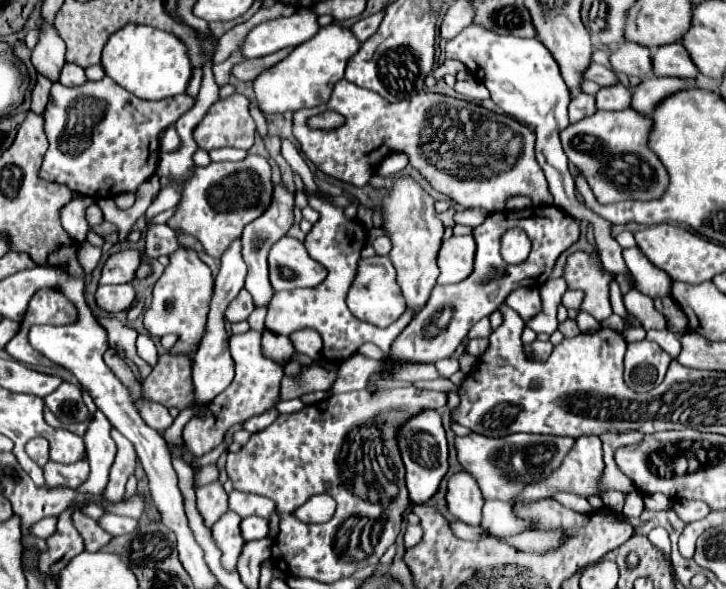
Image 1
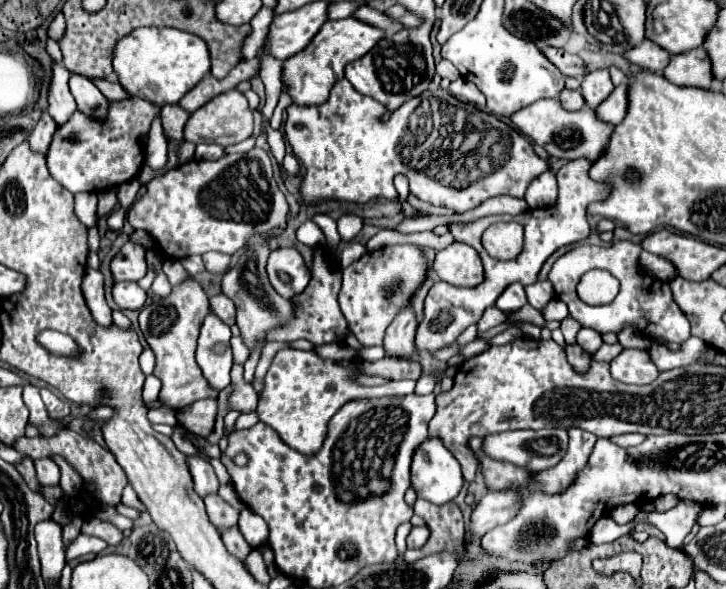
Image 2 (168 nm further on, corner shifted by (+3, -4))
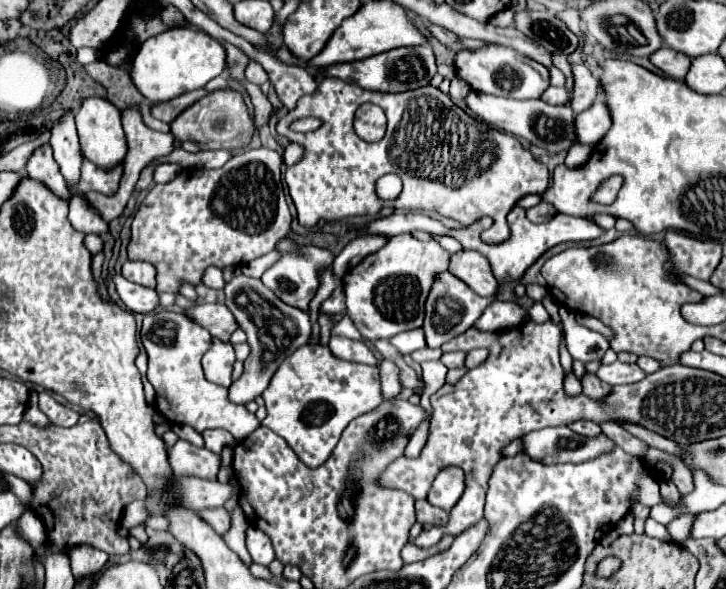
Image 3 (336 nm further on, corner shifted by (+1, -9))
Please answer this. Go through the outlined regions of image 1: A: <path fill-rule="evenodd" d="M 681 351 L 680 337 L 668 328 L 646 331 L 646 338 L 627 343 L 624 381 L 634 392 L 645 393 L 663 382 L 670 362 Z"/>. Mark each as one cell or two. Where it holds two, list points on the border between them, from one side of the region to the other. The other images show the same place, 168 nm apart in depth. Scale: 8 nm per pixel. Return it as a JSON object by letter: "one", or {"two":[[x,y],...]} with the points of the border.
{"A":{"two":[[645,339],[655,341],[673,359]]}}

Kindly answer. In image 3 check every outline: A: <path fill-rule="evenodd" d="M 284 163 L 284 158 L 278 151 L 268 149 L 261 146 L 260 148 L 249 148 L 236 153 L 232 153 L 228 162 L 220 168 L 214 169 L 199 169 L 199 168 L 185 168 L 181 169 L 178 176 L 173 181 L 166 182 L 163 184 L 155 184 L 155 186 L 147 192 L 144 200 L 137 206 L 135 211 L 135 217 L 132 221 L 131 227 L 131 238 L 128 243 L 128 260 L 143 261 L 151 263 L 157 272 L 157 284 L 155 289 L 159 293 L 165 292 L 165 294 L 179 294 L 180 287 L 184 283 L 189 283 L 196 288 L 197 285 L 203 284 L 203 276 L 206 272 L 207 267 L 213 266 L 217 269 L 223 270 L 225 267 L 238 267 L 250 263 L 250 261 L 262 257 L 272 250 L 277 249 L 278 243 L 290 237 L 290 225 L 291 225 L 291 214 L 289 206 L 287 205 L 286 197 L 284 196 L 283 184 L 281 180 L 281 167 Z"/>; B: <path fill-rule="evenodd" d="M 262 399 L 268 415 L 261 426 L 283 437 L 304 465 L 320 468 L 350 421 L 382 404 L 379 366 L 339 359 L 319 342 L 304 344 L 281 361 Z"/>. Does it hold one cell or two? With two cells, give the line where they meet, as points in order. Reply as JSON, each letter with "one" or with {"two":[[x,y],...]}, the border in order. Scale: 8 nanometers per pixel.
{"A":"one","B":"one"}

